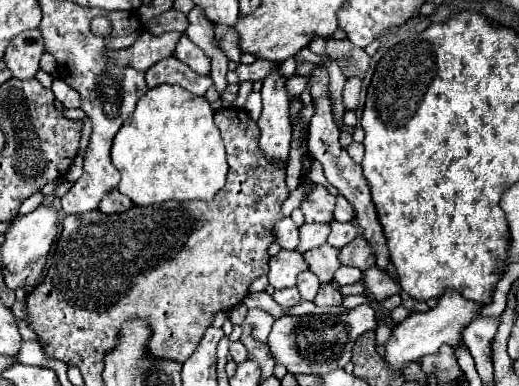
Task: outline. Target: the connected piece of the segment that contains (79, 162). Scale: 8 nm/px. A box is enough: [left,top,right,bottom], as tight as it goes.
[64,153,85,182]

